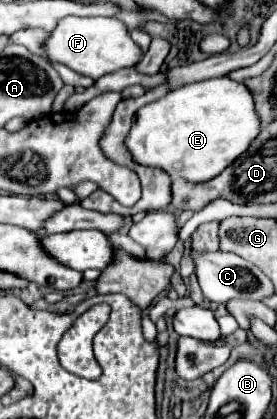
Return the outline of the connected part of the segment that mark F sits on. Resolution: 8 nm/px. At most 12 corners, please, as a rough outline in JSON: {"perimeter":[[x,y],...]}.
{"perimeter":[[65,16],[43,42],[51,64],[93,80],[141,50],[117,18]]}

